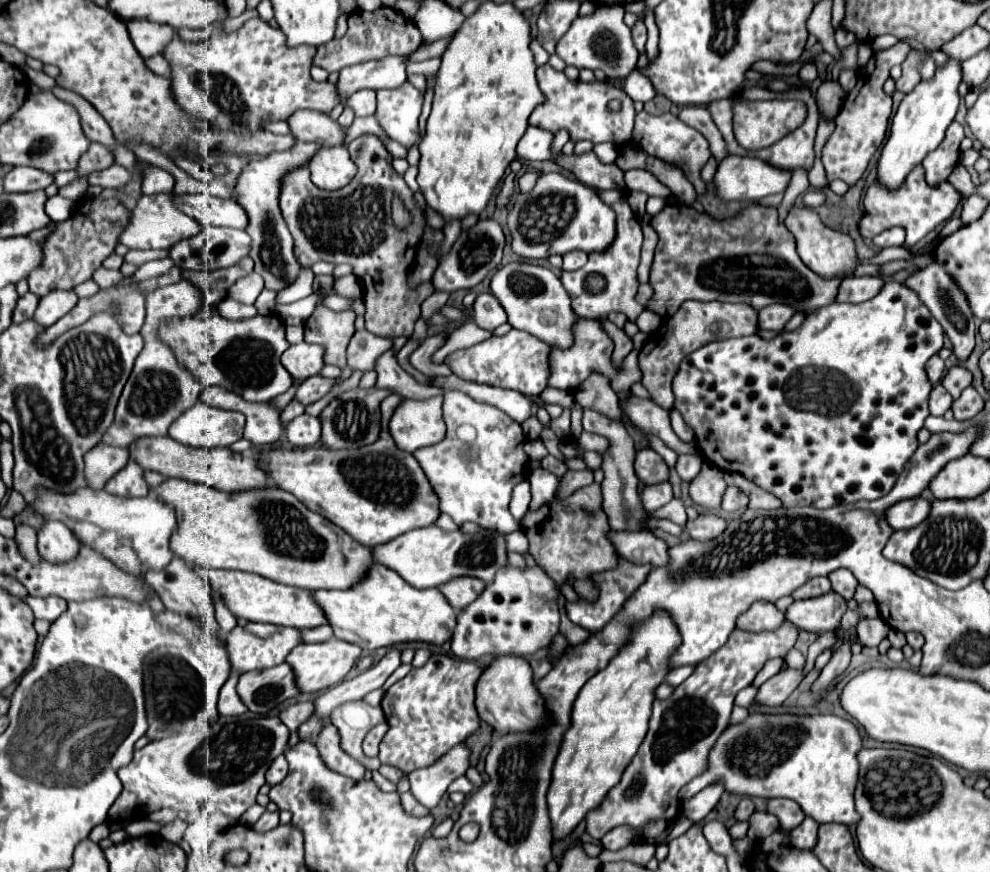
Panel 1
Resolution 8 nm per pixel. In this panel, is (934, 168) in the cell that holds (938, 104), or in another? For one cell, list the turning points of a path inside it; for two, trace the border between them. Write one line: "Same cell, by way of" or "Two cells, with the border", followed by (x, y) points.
Two cells, with the border (922, 165), (924, 158), (931, 151), (935, 151), (943, 142), (947, 127), (954, 121)

